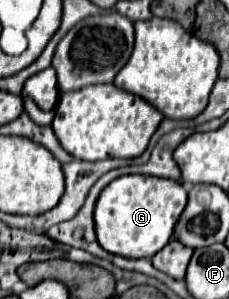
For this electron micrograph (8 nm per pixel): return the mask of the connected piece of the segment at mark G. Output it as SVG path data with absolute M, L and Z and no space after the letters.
M121 176L109 182L95 204L95 228L97 242L109 254L129 258L155 256L173 236L175 222L187 204L187 190L181 182L153 178L153 176Z

